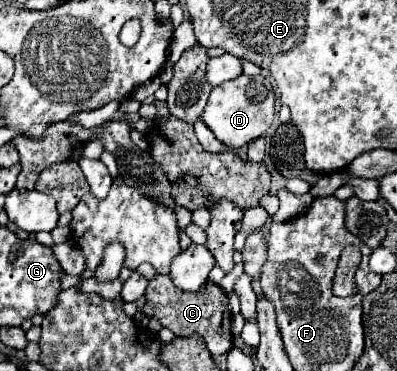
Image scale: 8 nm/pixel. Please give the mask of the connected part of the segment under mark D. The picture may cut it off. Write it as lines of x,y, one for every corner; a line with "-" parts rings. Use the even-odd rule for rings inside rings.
240,75
238,79
226,81
212,89
202,121
210,127
210,131
222,143
230,147
240,147
240,145
250,143
252,139
262,137
268,131
268,127
272,125
272,117
274,117
274,101
276,97
274,97
272,85
266,85
266,77

